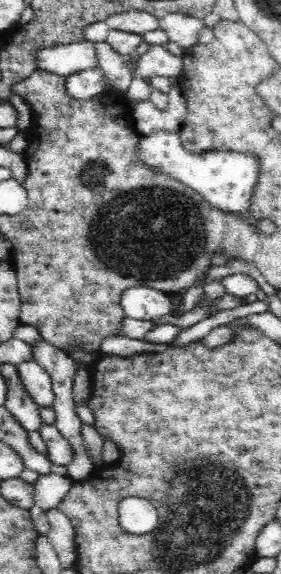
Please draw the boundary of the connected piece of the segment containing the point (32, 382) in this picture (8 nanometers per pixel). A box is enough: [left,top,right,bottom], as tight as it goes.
[16,359,54,408]

